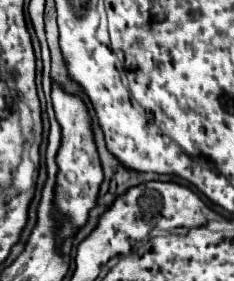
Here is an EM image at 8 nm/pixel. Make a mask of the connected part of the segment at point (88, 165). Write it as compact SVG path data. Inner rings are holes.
M54 81L52 103L54 103L56 119L62 127L62 147L56 155L56 163L60 167L58 179L56 179L56 207L64 215L64 225L62 225L62 231L58 233L58 237L64 239L86 223L88 211L96 205L98 187L102 183L102 165L100 165L100 157L96 151L96 143L94 143L92 117L84 101L78 95L68 93L62 85L56 87L56 81Z

